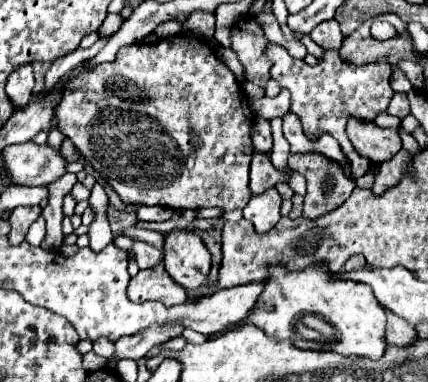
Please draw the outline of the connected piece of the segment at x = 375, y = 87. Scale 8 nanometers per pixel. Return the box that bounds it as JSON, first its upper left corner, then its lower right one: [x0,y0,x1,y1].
[266,44,394,178]

